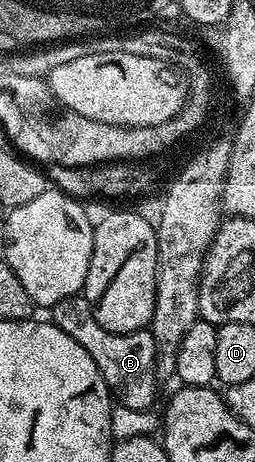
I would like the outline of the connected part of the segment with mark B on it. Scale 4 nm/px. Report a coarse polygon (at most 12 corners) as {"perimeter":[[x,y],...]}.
{"perimeter":[[82,294],[50,320],[94,358],[119,407],[155,402],[151,331],[98,326]]}

